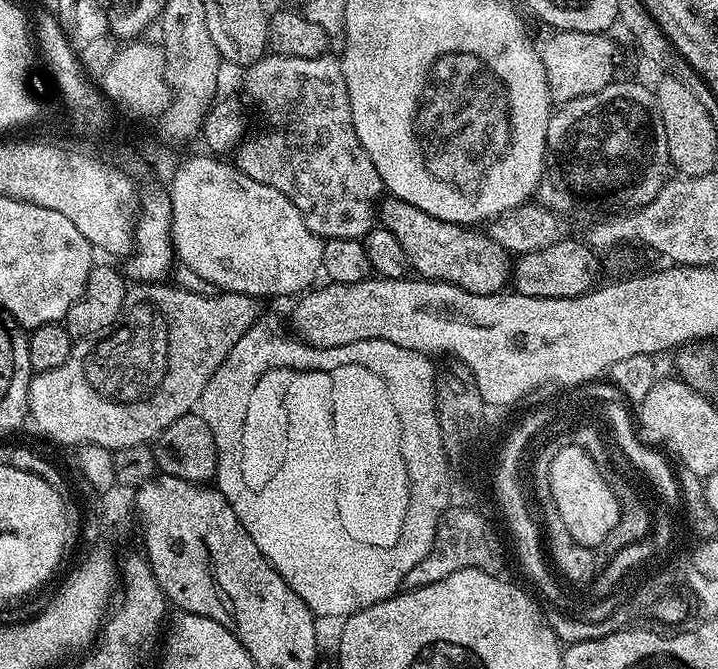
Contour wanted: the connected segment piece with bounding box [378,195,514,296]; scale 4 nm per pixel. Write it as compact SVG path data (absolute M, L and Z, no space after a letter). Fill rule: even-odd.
M393 195L381 199L378 220L383 227L392 231L394 238L398 238L402 250L406 250L409 269L417 277L456 284L470 294L483 296L503 293L509 287L514 272L510 253L491 240L487 231L434 218L426 214L426 210L418 210L418 206L410 206L410 202Z

